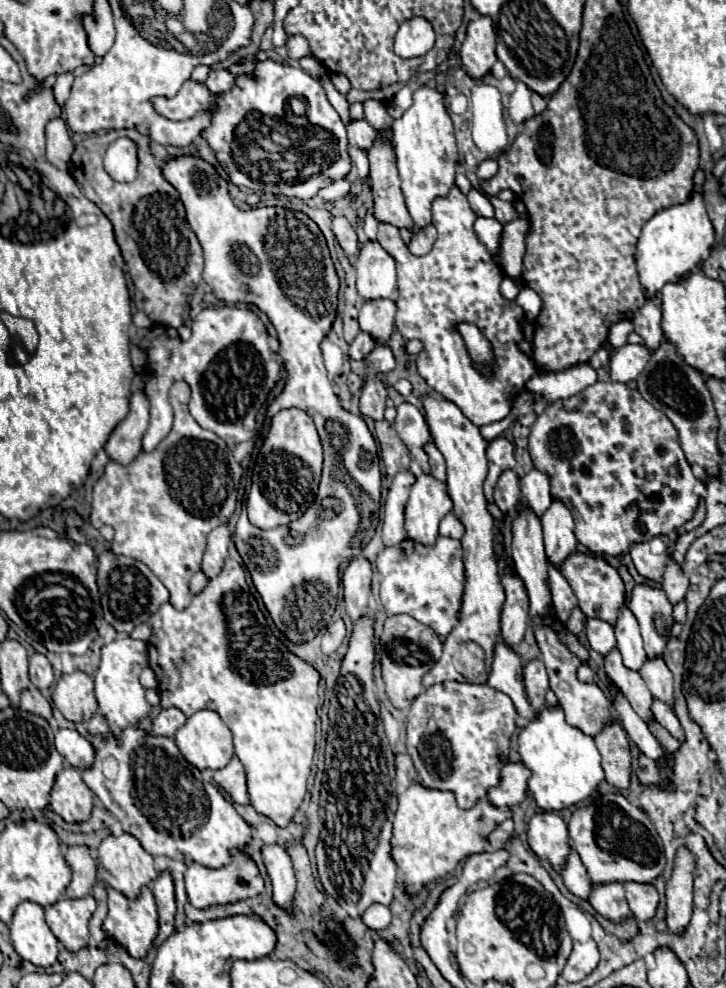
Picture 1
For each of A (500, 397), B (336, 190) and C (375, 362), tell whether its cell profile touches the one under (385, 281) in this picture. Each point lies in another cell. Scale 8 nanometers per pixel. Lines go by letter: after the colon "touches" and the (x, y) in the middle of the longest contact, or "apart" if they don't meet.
A: touches (394, 264)
B: apart
C: apart

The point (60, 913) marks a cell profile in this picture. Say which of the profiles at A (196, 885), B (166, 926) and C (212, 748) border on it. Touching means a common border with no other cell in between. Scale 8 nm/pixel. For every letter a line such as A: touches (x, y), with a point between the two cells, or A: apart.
A: apart
B: apart
C: apart

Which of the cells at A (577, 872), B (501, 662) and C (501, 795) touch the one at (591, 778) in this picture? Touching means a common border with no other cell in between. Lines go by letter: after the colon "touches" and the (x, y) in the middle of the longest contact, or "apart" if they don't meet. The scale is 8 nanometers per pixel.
A: apart
B: touches (532, 719)
C: touches (530, 775)

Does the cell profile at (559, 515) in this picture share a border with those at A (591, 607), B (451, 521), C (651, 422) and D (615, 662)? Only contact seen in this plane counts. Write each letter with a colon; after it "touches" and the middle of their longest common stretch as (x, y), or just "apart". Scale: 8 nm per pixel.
A: touches (566, 559)
B: apart
C: touches (572, 517)
D: apart

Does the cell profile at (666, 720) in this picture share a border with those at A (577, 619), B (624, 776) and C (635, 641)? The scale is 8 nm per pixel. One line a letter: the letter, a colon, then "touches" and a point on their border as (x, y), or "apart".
A: apart
B: apart
C: apart

